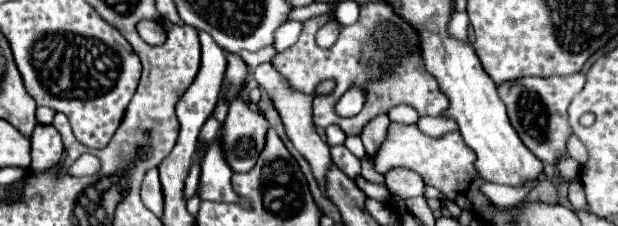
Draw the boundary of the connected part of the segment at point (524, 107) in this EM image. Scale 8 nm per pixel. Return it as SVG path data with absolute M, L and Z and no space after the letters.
M570 74L570 76L550 76L550 78L524 78L514 80L512 84L500 84L498 96L506 104L508 118L518 132L520 140L526 148L536 154L542 162L556 164L558 158L566 152L566 140L572 134L568 124L568 106L572 98L584 88L584 74Z

